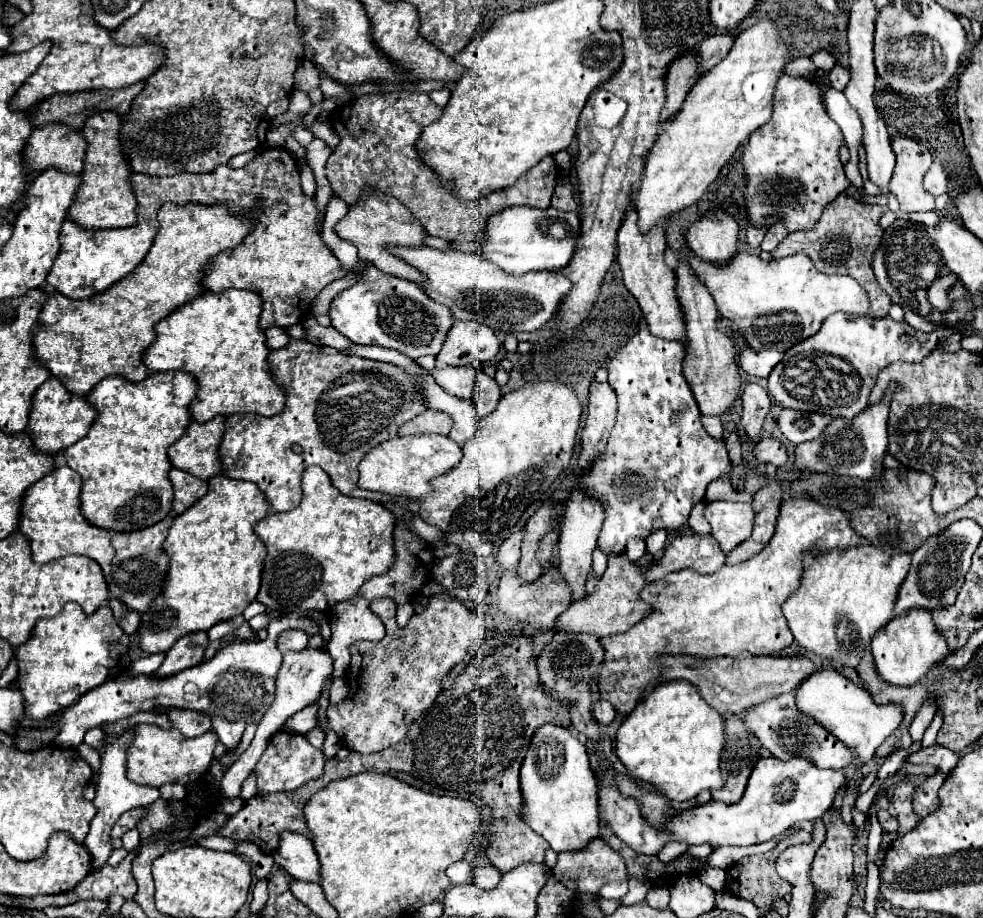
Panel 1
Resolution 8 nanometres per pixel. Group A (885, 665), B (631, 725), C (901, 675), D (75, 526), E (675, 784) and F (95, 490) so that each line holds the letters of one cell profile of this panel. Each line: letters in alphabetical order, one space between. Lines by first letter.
A C
B E
D
F

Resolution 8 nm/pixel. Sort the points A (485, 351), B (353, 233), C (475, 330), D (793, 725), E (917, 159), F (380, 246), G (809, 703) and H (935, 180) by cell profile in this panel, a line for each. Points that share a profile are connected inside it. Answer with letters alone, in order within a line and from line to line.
A C
B F
D
E
G
H

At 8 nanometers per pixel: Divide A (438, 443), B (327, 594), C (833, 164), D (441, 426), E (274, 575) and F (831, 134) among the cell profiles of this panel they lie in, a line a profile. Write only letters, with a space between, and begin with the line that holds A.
A
B E
C F
D

